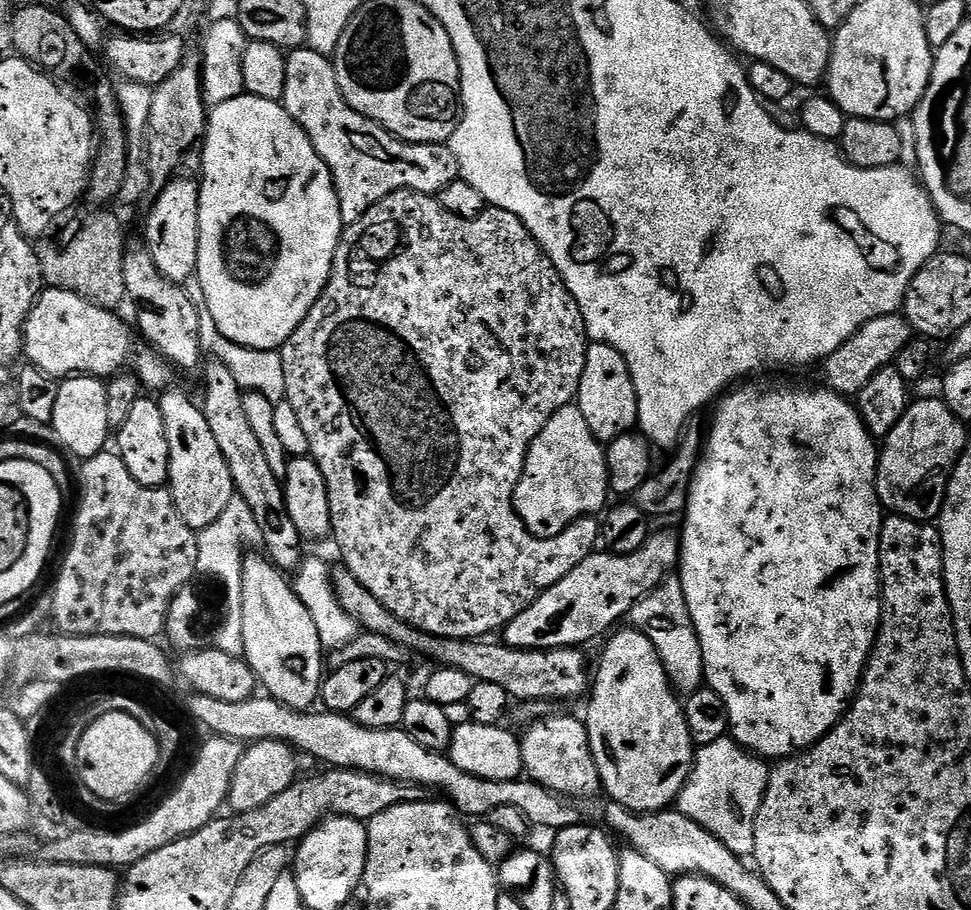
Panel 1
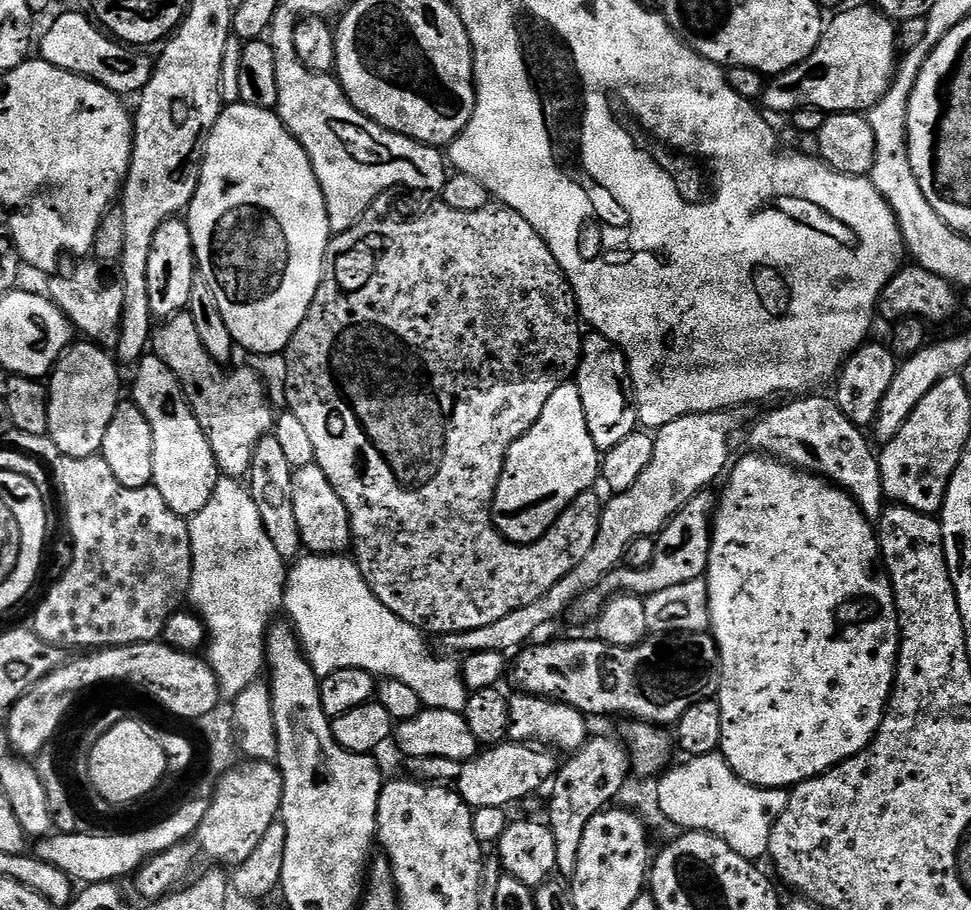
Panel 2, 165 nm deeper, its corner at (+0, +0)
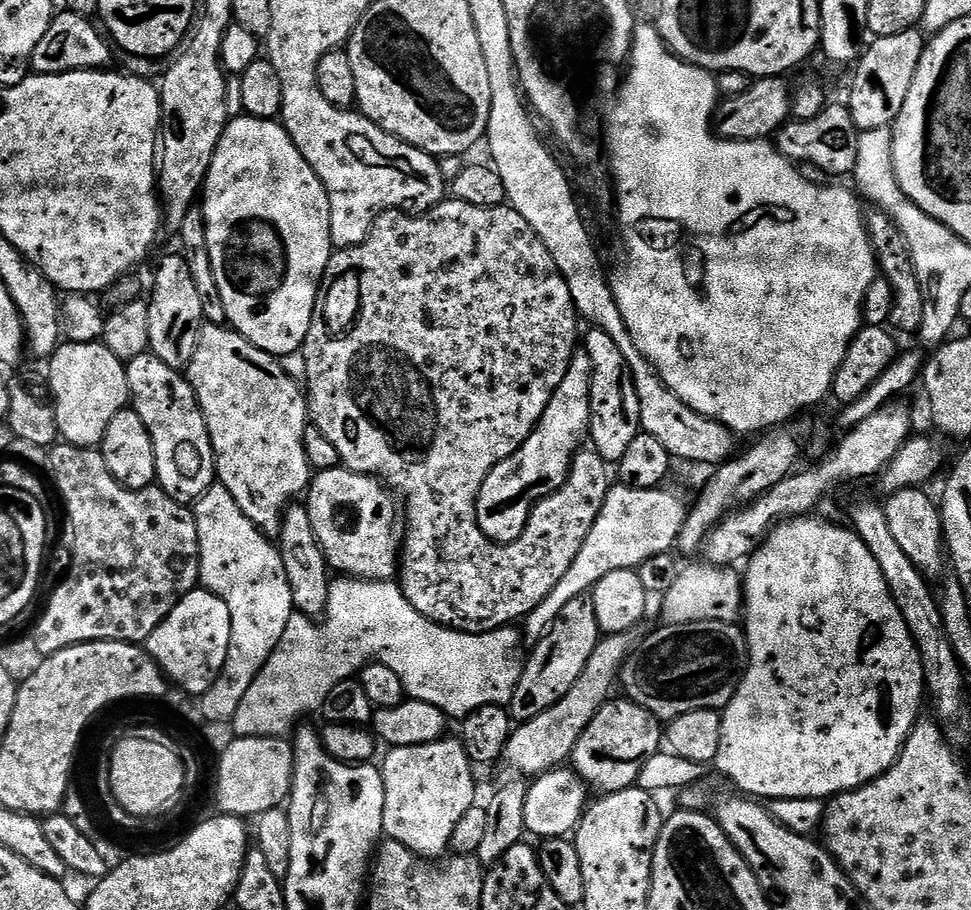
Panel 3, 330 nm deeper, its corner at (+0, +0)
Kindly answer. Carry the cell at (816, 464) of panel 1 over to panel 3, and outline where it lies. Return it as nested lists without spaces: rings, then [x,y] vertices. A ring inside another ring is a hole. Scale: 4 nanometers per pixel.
[[[815,515],[793,516],[792,519],[777,524],[752,553],[743,569],[744,578],[744,614],[742,627],[748,640],[748,668],[744,671],[742,682],[727,706],[722,709],[722,742],[718,742],[718,754],[714,761],[717,768],[734,789],[752,798],[765,801],[785,800],[786,798],[814,798],[827,801],[842,792],[849,792],[870,783],[874,778],[886,774],[890,766],[900,757],[902,746],[907,742],[912,727],[921,719],[920,707],[926,704],[926,685],[922,658],[918,646],[906,626],[906,618],[898,611],[898,602],[882,578],[882,569],[874,562],[874,554],[866,550],[866,542],[858,538],[851,527],[831,524],[828,520],[815,520]]]

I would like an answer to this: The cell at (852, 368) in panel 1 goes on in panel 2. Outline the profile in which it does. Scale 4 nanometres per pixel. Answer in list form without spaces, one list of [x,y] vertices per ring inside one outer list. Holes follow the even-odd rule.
[[[748,406],[723,408],[717,412],[691,412],[662,425],[654,436],[654,455],[650,457],[646,470],[642,470],[638,482],[634,482],[630,490],[615,493],[611,497],[612,501],[603,505],[598,538],[594,538],[590,554],[586,554],[586,558],[582,558],[582,562],[578,562],[578,566],[574,566],[566,578],[558,578],[558,582],[554,582],[554,586],[550,586],[542,598],[530,602],[530,606],[522,606],[506,614],[506,618],[498,618],[498,622],[490,622],[490,626],[478,626],[478,630],[445,635],[444,644],[449,648],[445,649],[452,654],[482,650],[512,654],[525,647],[539,628],[558,619],[563,611],[571,609],[579,596],[597,587],[606,574],[621,567],[631,540],[643,536],[655,537],[682,511],[686,502],[694,498],[694,494],[711,489],[711,484],[729,471],[733,459],[732,439],[736,432],[743,433],[753,423],[752,412],[753,409]]]

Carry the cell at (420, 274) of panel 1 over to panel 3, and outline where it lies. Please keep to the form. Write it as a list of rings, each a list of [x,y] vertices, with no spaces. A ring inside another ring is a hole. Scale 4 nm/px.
[[[445,198],[424,211],[428,212],[421,216],[407,216],[404,210],[384,212],[376,219],[370,234],[362,243],[355,244],[353,248],[333,251],[324,277],[320,279],[316,309],[302,349],[306,358],[308,415],[314,427],[322,430],[322,434],[326,434],[326,438],[330,438],[330,443],[337,448],[343,467],[351,472],[360,472],[363,476],[375,476],[399,497],[403,511],[404,508],[408,511],[408,525],[405,528],[403,525],[402,547],[398,552],[398,583],[410,606],[414,606],[418,614],[441,624],[443,628],[452,628],[455,632],[493,632],[496,628],[507,628],[523,621],[534,610],[534,606],[538,606],[538,602],[542,602],[542,598],[546,598],[546,594],[558,586],[562,574],[570,570],[570,562],[578,558],[578,550],[582,550],[582,542],[586,542],[586,534],[590,534],[590,526],[594,526],[606,502],[610,487],[610,464],[595,450],[577,452],[564,485],[533,506],[530,522],[526,522],[526,530],[522,530],[517,540],[509,544],[496,544],[488,540],[486,534],[482,534],[476,517],[476,499],[482,490],[482,482],[486,482],[490,470],[494,470],[498,462],[510,458],[510,454],[519,450],[542,418],[554,390],[558,390],[558,382],[562,382],[562,377],[566,375],[572,353],[577,351],[578,317],[570,290],[562,274],[558,274],[554,258],[550,258],[550,250],[542,246],[538,234],[530,230],[526,218],[522,218],[518,210],[507,206],[470,206],[470,202]]]

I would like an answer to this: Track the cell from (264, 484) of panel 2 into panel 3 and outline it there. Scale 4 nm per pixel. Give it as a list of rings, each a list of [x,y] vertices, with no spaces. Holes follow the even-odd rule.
[[[289,505],[276,544],[282,558],[282,566],[286,569],[293,609],[303,613],[304,616],[321,617],[329,600],[330,569],[324,552],[317,542],[305,505]]]

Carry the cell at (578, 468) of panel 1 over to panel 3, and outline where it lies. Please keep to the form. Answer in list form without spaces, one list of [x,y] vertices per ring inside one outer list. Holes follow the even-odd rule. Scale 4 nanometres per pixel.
[[[577,350],[572,353],[572,361],[566,370],[566,375],[562,377],[562,382],[558,382],[558,390],[550,398],[542,418],[534,426],[530,438],[522,442],[522,446],[510,458],[498,462],[494,470],[482,482],[482,490],[476,499],[476,517],[478,526],[482,534],[486,534],[488,540],[496,544],[509,544],[514,542],[526,530],[526,522],[530,522],[530,514],[533,506],[540,500],[545,500],[550,494],[554,494],[566,482],[566,478],[572,469],[572,459],[576,453],[581,451],[583,442],[589,435],[590,426],[590,382],[592,381],[592,367],[588,353],[583,350]]]

